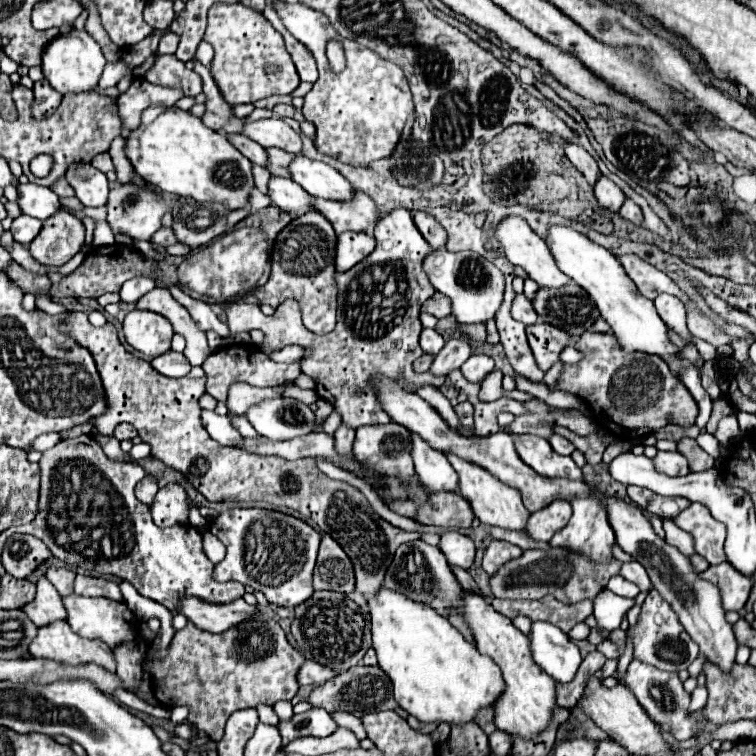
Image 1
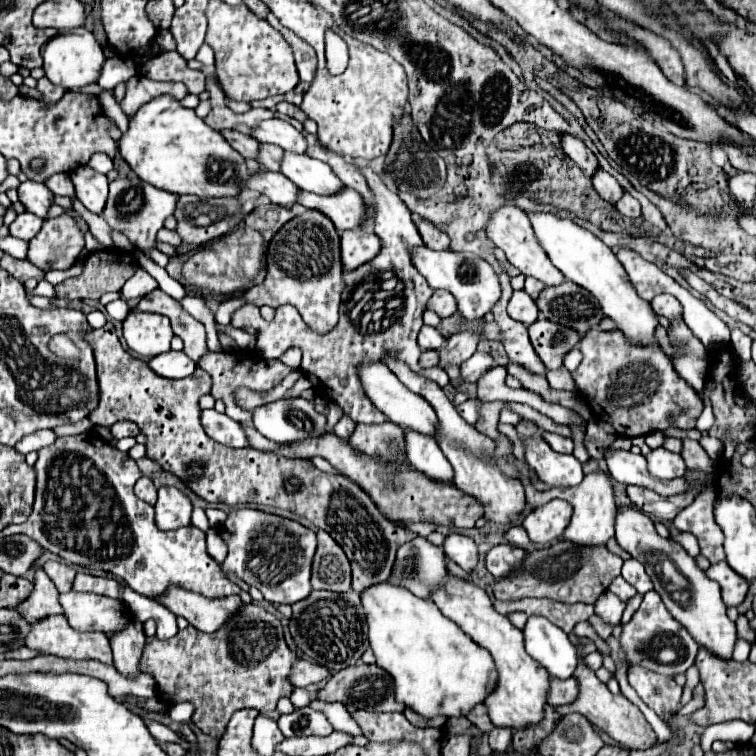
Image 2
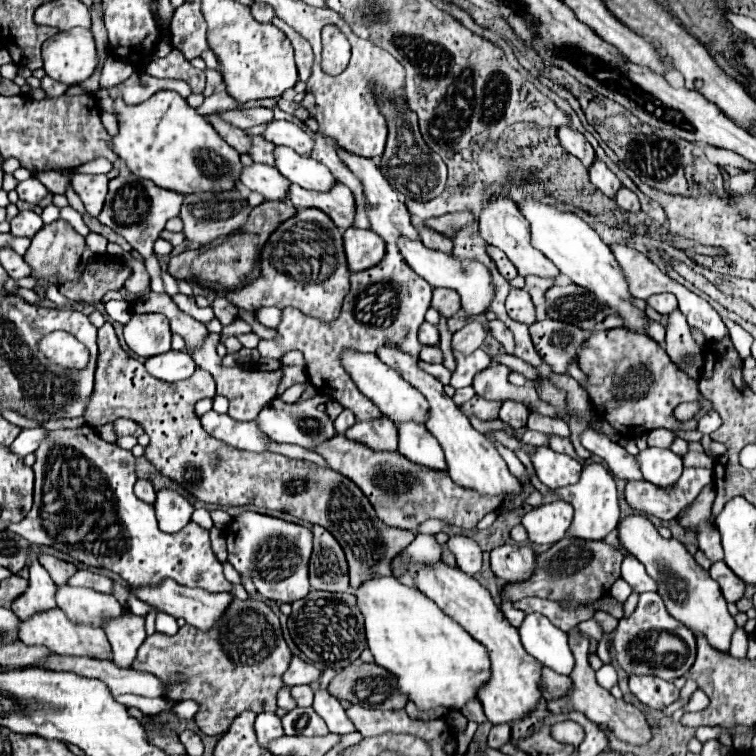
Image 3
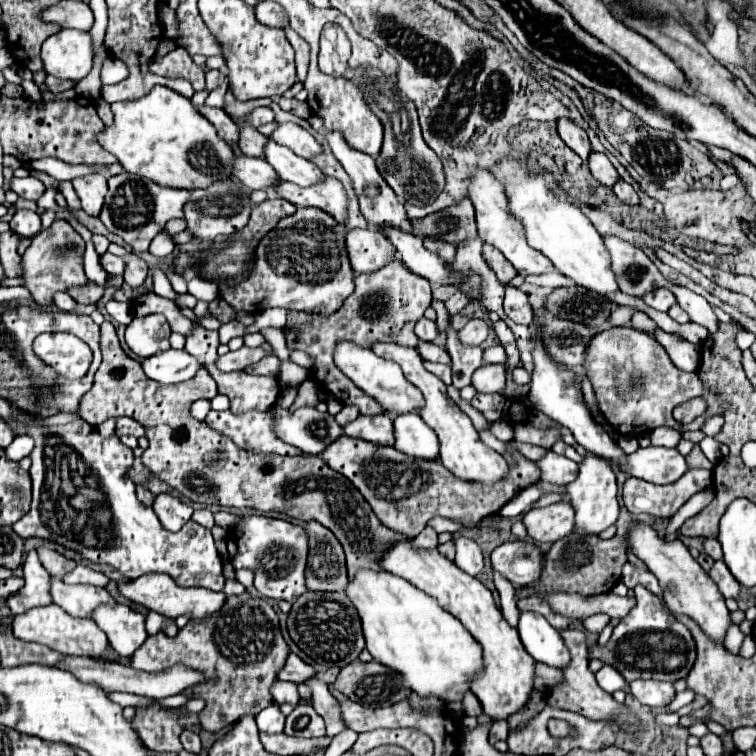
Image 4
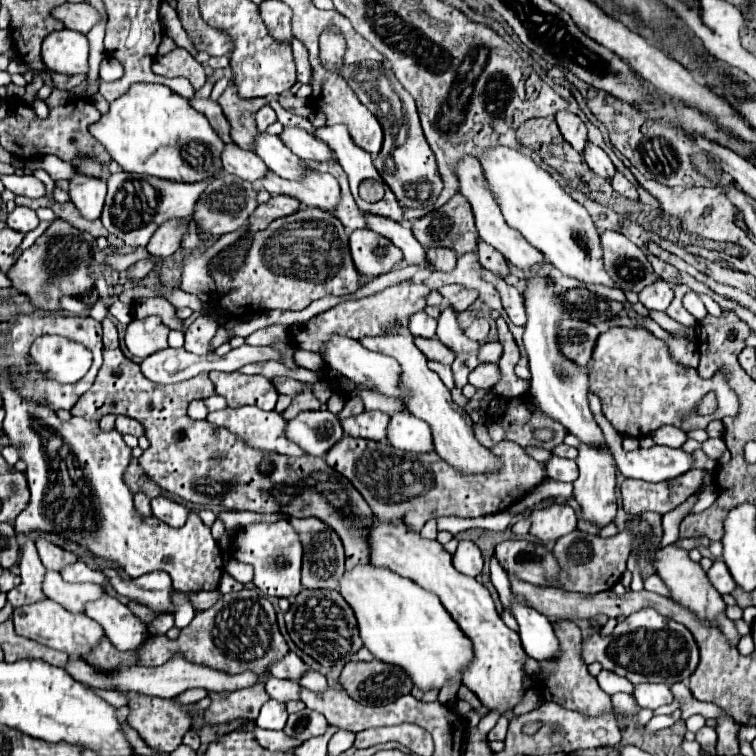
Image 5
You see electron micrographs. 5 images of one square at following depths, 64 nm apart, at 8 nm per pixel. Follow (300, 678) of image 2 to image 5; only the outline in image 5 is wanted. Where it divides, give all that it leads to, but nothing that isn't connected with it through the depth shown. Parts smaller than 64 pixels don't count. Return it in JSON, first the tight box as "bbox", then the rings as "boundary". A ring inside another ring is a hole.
{"bbox":[268,652,308,680],"boundary":[[[288,652],[282,660],[274,660],[270,666],[268,666],[270,674],[274,678],[284,678],[284,680],[298,680],[306,670],[308,666],[294,654],[294,652]]]}

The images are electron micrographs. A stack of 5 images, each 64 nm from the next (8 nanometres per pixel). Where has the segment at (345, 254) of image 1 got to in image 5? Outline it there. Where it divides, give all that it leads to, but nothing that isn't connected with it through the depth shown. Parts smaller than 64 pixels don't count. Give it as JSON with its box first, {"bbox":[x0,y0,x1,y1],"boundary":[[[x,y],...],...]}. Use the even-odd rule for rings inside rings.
{"bbox":[350,228,404,278],"boundary":[[[368,228],[354,230],[350,234],[350,252],[358,272],[370,278],[390,272],[398,262],[404,260],[400,248]]]}

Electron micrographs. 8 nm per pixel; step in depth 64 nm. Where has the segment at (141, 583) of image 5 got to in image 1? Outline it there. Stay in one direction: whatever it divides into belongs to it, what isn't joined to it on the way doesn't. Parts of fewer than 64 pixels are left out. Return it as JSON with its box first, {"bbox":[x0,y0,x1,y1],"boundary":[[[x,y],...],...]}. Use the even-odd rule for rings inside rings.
{"bbox":[178,596,256,634],"boundary":[[[184,596],[180,598],[178,614],[184,614],[196,628],[220,634],[242,620],[254,616],[256,606],[246,604],[242,598],[230,602],[230,604],[210,604],[196,596]]]}

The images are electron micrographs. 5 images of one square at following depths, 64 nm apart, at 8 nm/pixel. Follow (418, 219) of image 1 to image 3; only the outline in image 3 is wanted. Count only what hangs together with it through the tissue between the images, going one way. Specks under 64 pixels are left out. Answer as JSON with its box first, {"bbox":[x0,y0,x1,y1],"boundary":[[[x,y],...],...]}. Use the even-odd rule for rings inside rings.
{"bbox":[418,226,452,254],"boundary":[[[418,226],[418,232],[420,232],[420,240],[432,248],[432,250],[440,250],[440,252],[446,252],[446,254],[452,254],[452,240],[434,232],[434,230],[428,230],[424,226]]]}

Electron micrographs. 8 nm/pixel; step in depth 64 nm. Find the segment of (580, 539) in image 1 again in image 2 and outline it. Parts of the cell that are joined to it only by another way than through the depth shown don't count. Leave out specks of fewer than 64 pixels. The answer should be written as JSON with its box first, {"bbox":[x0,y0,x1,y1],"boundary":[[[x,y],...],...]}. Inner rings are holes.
{"bbox":[521,470,616,546],"boundary":[[[594,470],[584,476],[584,480],[578,486],[568,486],[568,488],[552,488],[546,492],[537,491],[529,479],[522,476],[521,482],[525,490],[525,498],[528,504],[541,506],[550,500],[559,498],[570,502],[574,506],[574,516],[568,528],[562,534],[562,540],[570,540],[574,544],[582,546],[596,546],[596,544],[606,544],[614,536],[614,520],[616,520],[616,502],[614,502],[614,490],[610,484],[610,478],[602,470]]]}

